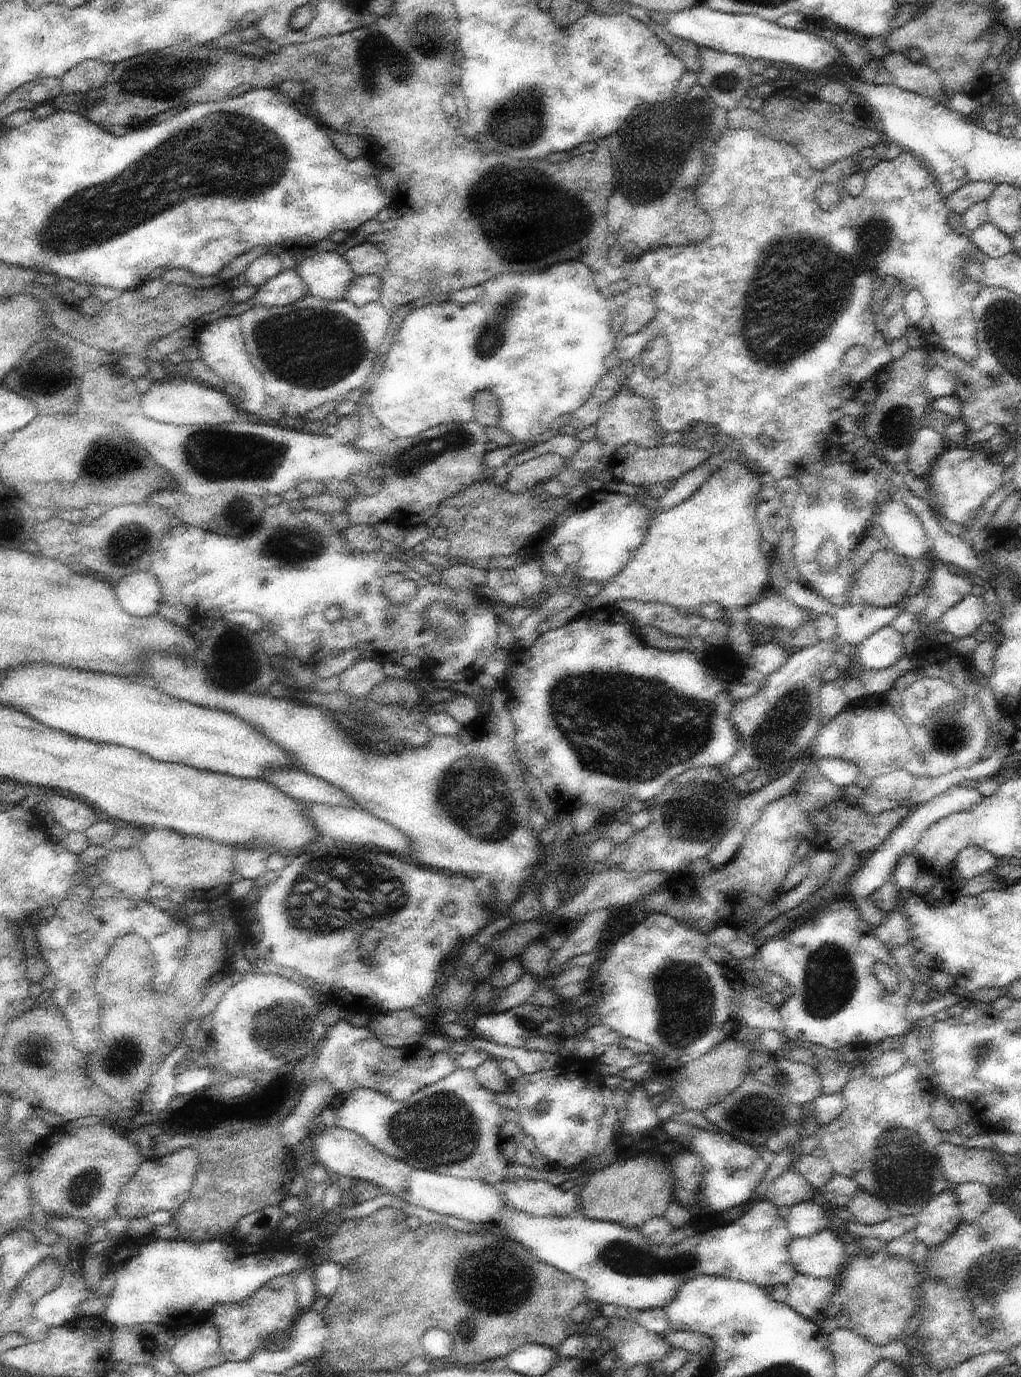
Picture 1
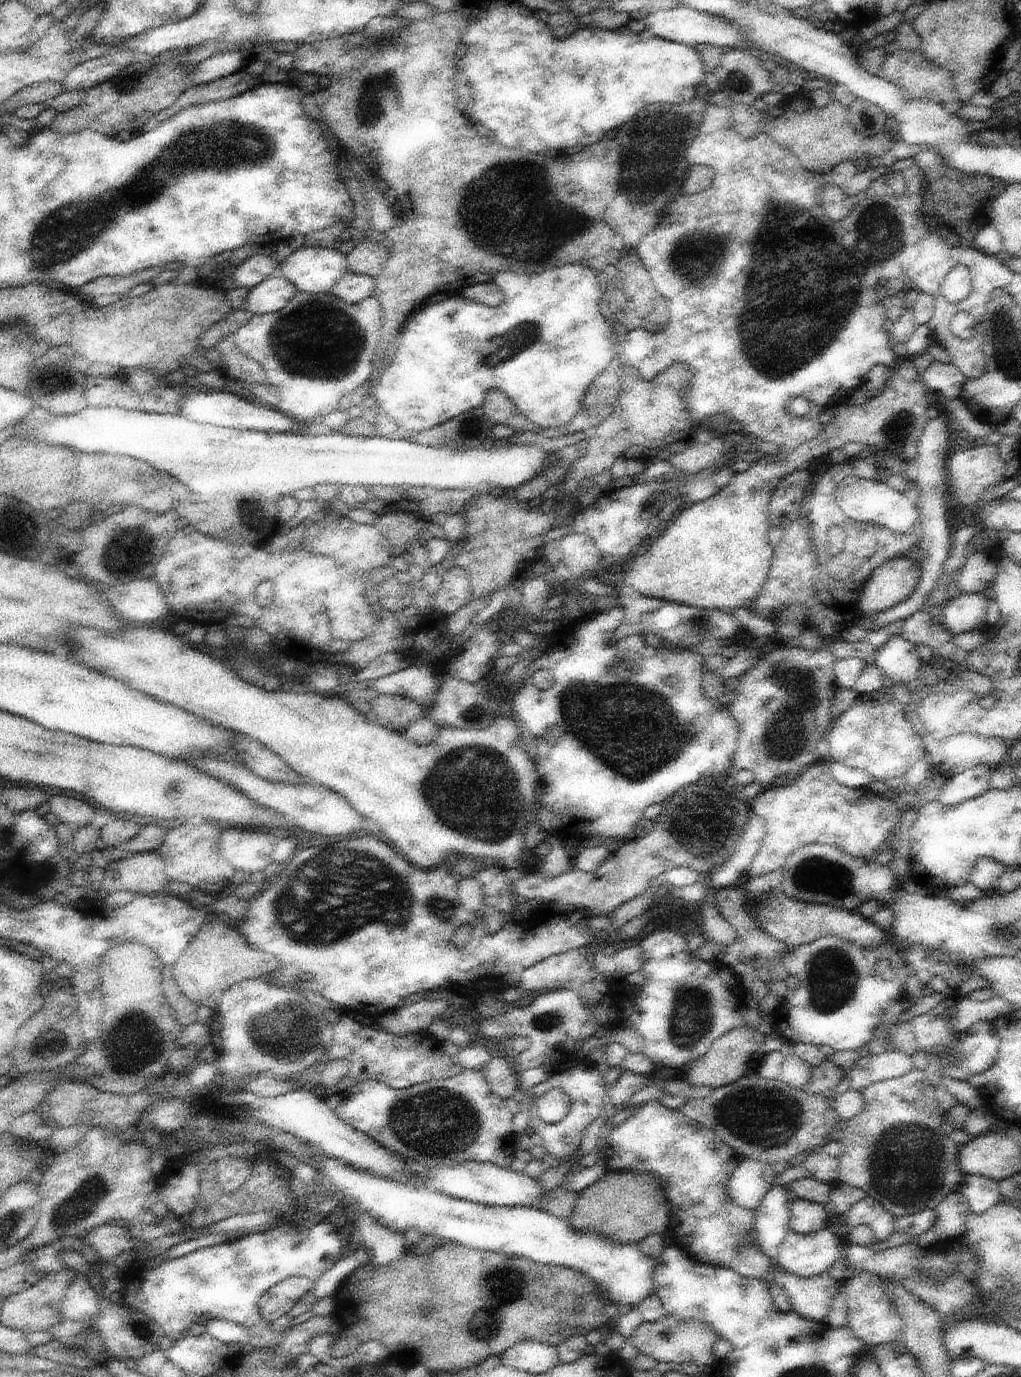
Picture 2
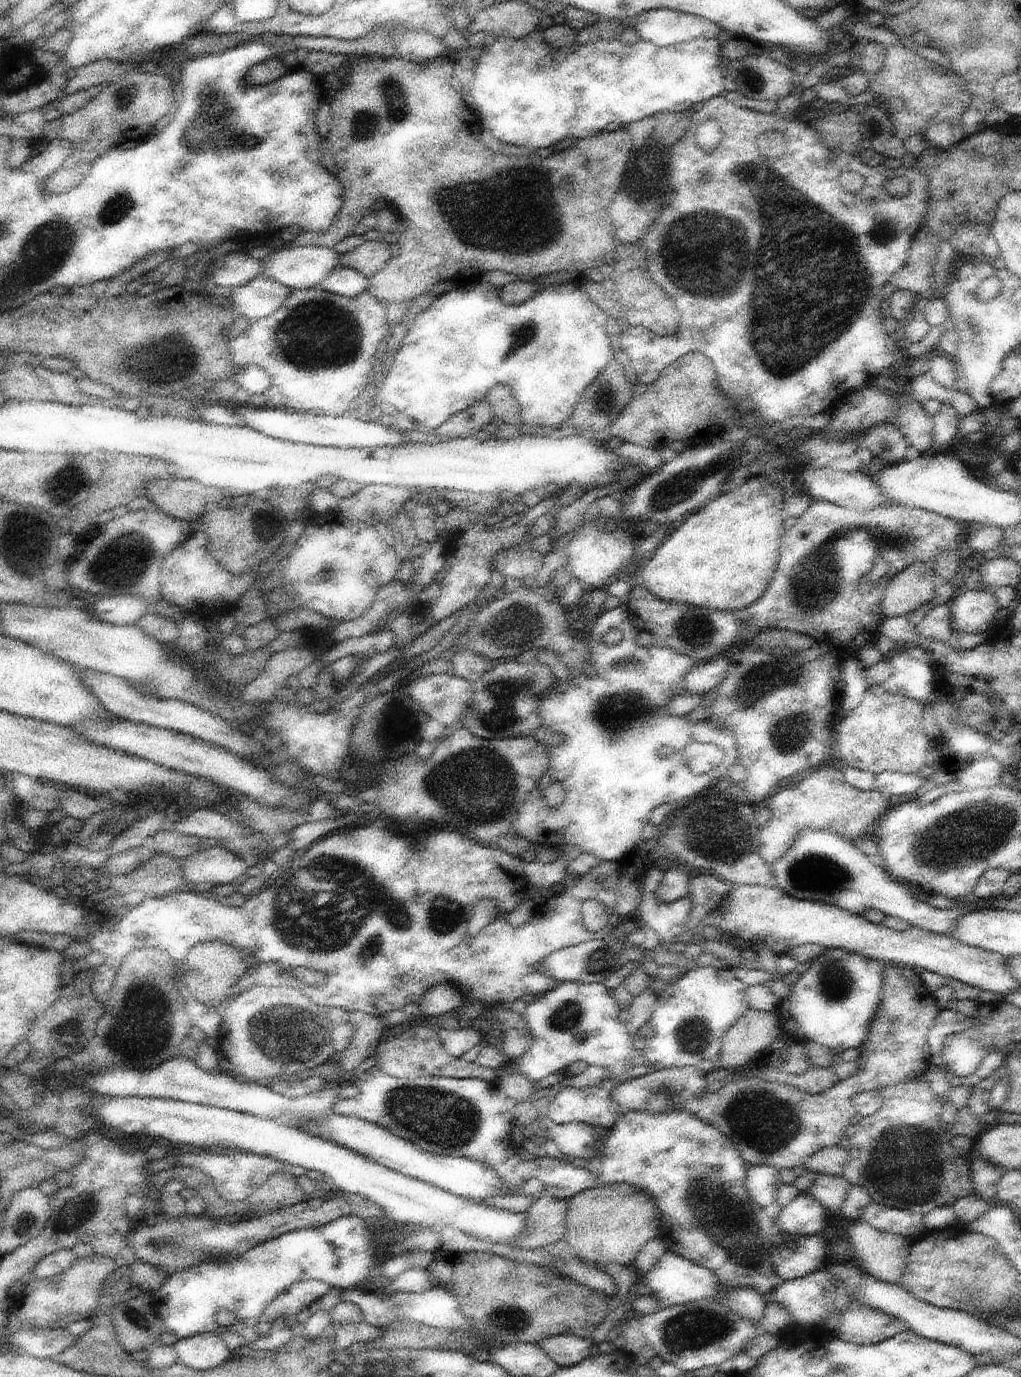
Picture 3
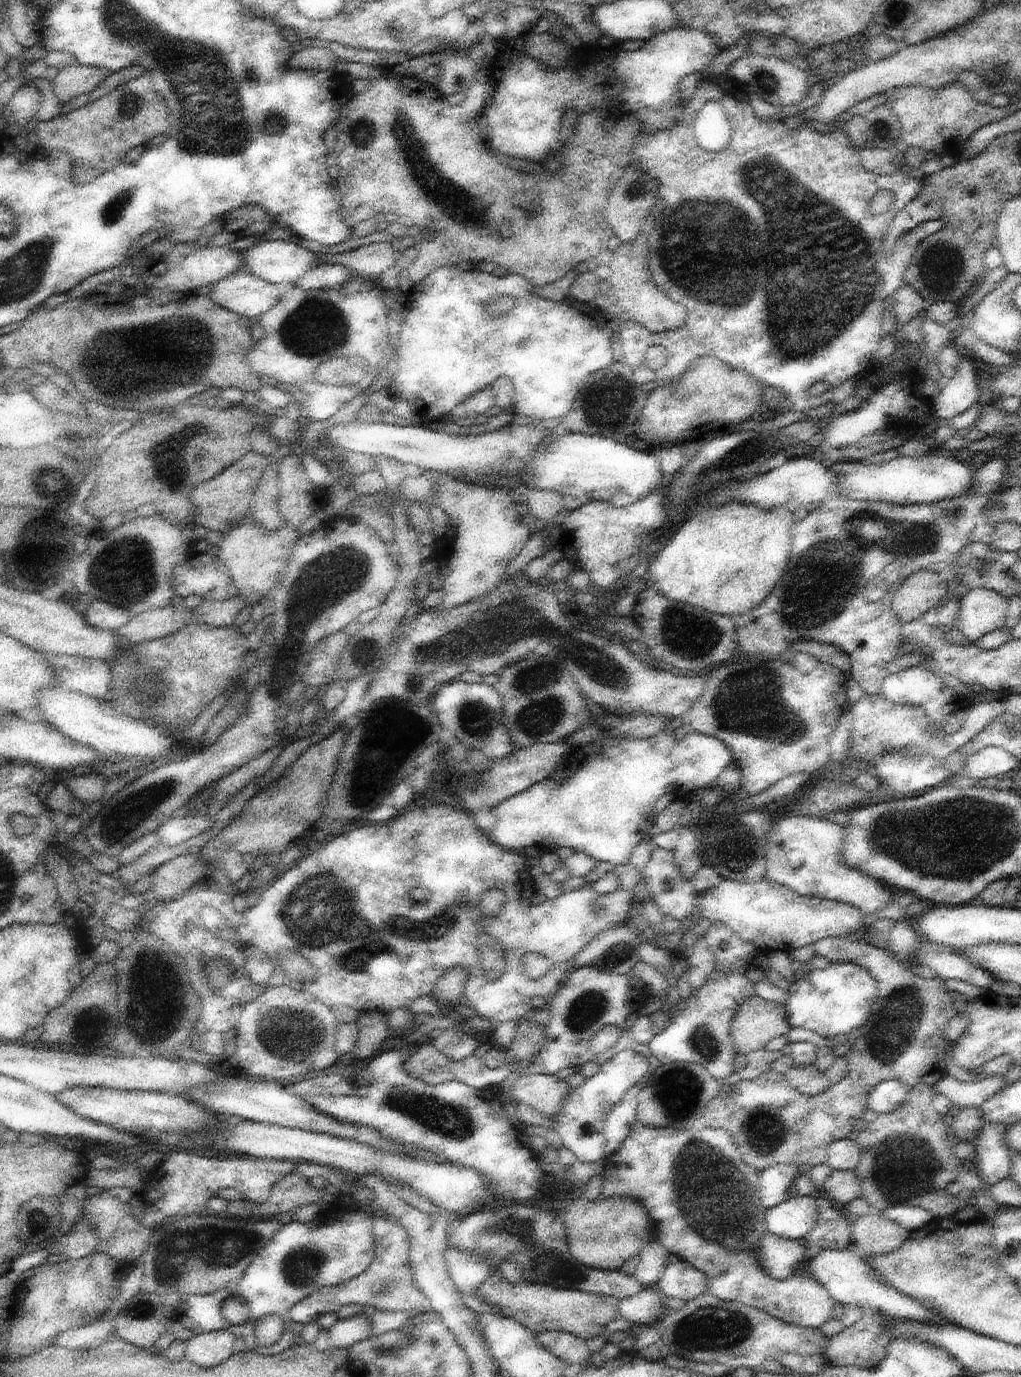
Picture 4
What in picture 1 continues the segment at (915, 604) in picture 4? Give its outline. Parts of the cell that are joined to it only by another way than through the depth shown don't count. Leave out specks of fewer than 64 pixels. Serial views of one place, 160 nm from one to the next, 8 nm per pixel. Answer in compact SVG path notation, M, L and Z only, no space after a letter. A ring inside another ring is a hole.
M892 549L875 552L858 570L858 600L874 606L894 606L904 601L913 577L906 559Z

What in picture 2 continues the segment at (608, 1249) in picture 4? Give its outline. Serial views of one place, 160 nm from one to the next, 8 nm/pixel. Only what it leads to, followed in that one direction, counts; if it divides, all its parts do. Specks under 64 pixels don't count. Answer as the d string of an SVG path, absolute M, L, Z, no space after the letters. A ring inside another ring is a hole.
M606 1170L598 1182L580 1192L569 1220L576 1228L598 1230L604 1238L612 1238L612 1242L640 1244L648 1234L665 1235L670 1224L670 1213L667 1192L664 1192L656 1174Z

